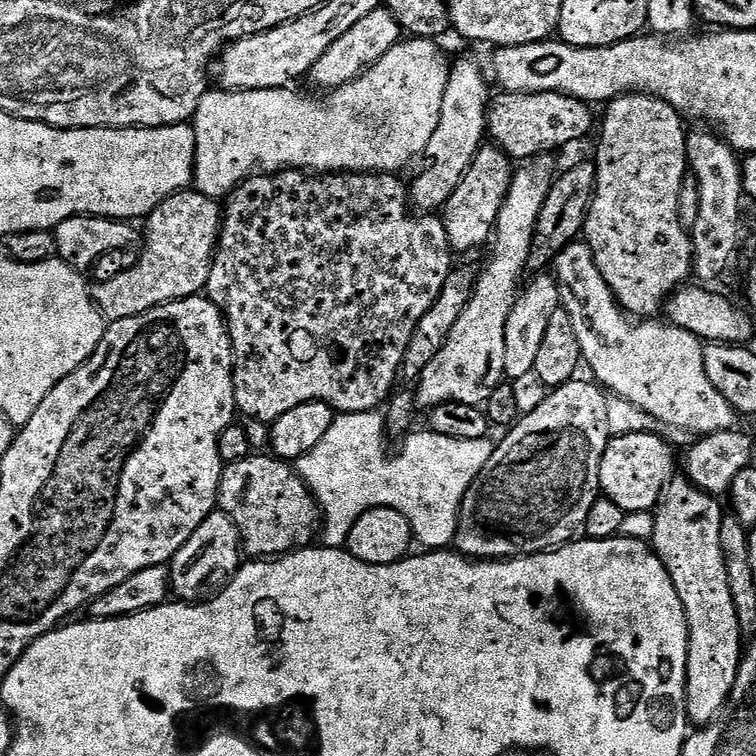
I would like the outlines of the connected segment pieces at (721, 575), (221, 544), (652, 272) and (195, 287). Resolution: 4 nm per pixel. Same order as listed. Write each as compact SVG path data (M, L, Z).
M669 479L659 492L653 515L653 534L650 547L658 561L659 567L668 575L672 583L679 611L682 613L682 624L688 627L688 669L684 679L684 694L688 704L688 716L693 725L703 726L720 712L720 707L728 701L742 659L742 644L740 648L740 628L742 621L735 614L735 604L732 601L728 584L727 568L723 548L717 547L717 539L722 534L722 524L726 517L720 512L720 504L715 495L702 492L689 484L687 479Z
M209 511L201 524L187 533L184 545L170 561L170 588L184 602L200 602L211 597L221 586L228 583L233 572L240 567L242 557L240 530L225 512Z
M618 96L608 101L603 112L600 145L594 159L594 191L584 218L582 240L592 252L593 262L616 303L633 317L652 318L663 309L665 300L687 281L684 279L693 275L689 233L678 220L679 196L688 163L686 128L680 125L680 114L655 96Z
M181 190L161 200L146 217L144 253L136 264L91 289L92 303L105 321L142 314L146 310L195 296L205 285L214 247L220 235L222 208L213 197L195 190Z

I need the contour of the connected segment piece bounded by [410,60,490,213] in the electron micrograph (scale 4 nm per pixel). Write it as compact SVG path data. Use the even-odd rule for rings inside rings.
M472 60L458 61L447 73L438 124L434 126L434 132L430 134L430 140L422 153L423 159L428 159L428 165L413 178L412 188L410 184L411 203L415 207L417 204L421 213L432 212L435 208L436 211L443 209L476 156L477 149L482 146L486 136L485 109L490 99L486 76L485 80L479 66Z

